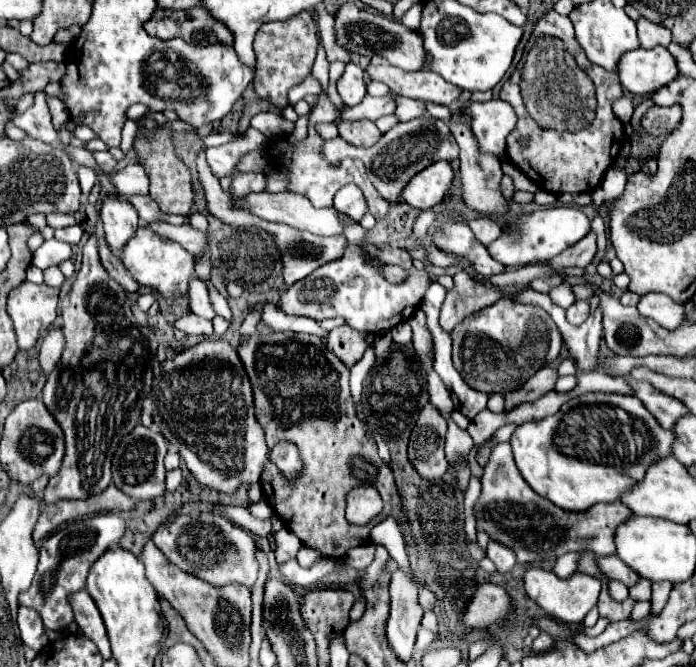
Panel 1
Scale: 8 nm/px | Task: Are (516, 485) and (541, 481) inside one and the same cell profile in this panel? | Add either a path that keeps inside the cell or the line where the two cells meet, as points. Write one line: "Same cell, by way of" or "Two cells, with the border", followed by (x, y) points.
Two cells, with the border (511, 446), (516, 466), (520, 469), (524, 480), (528, 482), (530, 488), (536, 494), (547, 498), (552, 504), (568, 511)

